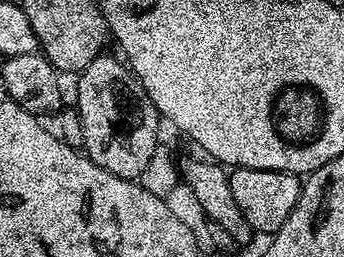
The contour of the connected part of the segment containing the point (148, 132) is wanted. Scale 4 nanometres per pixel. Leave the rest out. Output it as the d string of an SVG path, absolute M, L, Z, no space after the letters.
M108 55L94 58L80 73L74 107L82 122L83 151L104 170L136 180L160 144L160 115L131 69L119 57Z

